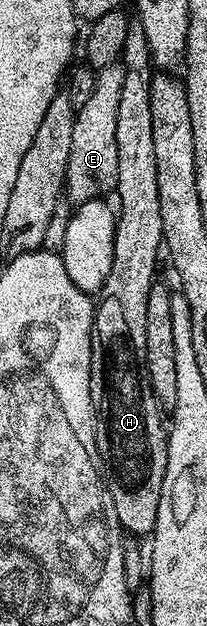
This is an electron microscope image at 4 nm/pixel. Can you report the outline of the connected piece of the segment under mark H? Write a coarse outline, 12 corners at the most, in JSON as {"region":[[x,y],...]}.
{"region":[[128,25],[120,208],[94,306],[96,452],[129,535],[156,529],[168,431],[146,372],[164,233],[154,63]]}

